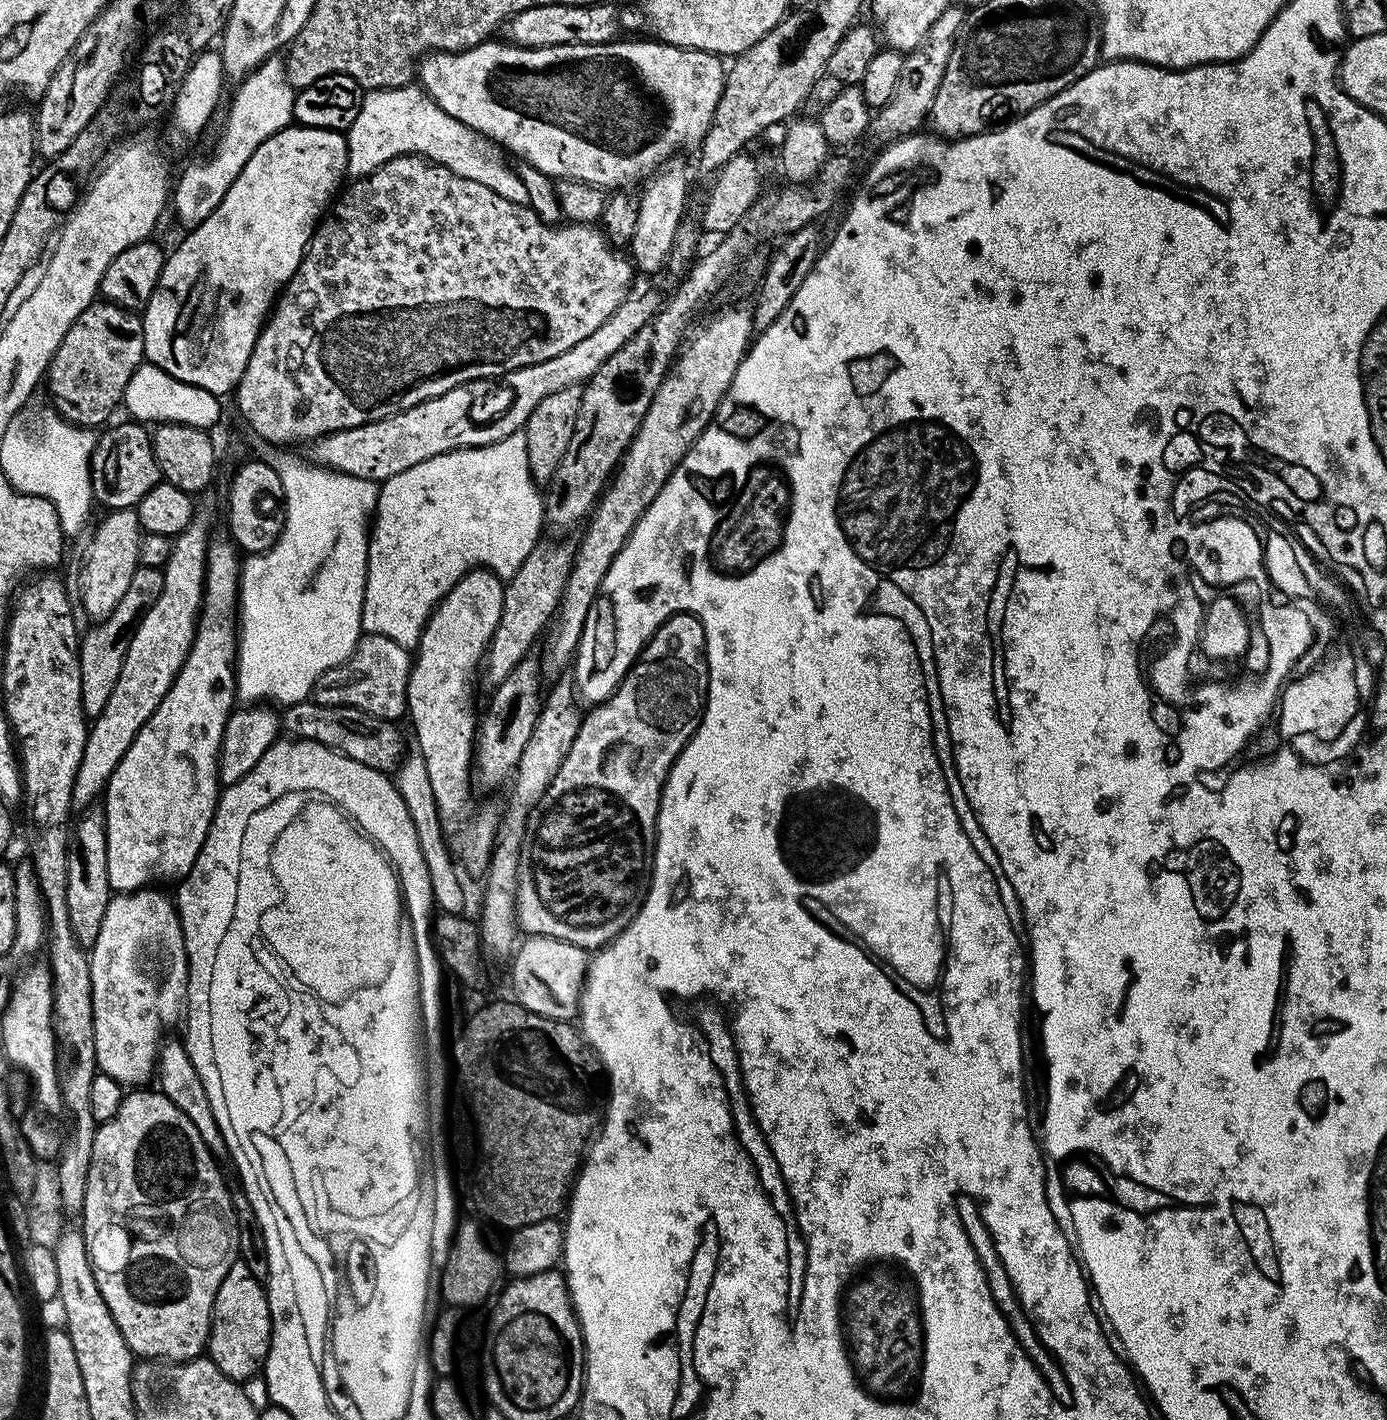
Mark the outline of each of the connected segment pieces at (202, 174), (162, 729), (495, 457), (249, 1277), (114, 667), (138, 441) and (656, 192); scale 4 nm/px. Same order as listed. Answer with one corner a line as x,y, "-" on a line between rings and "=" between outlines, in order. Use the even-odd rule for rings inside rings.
278,54
268,57
235,87
237,90
216,150
206,162
194,165
189,176
182,177
177,184
175,181
170,204
176,207
176,216
185,224
185,229
197,228
204,222
217,209
218,203
241,173
242,166
246,166
258,146
293,123
296,92
288,83
284,61
=
213,539
208,546
204,607
200,610
196,637
192,639
188,657
158,710
150,714
146,726
142,726
134,742
130,742
130,750
126,750
122,762
118,762
102,793
106,818
106,875
116,894
156,886
159,880
179,882
188,876
216,813
216,802
222,791
218,770
222,734
238,700
236,665
242,567
242,556
236,545
224,540
=
523,431
510,434
497,444
487,444
481,448
460,448
456,452
438,454
434,458
426,458
426,462
418,462
418,466
410,466
410,470
402,470
402,474
394,474
394,478
383,481
379,485
380,501
376,504
374,519
370,524
370,539
368,542
368,573
366,574
366,590
362,602
361,629
369,636
385,636
398,646
409,650
415,649
420,642
420,635
428,625
428,618
440,600
455,586
457,582
474,568
487,568
495,576
510,578
518,574
522,562
534,550
541,539
540,527
545,527
544,496
538,489
537,481
532,479
532,471
528,465
526,438
=
237,1258
226,1270
226,1278
222,1278
222,1286
218,1286
218,1294
214,1294
214,1306
212,1307
212,1325
208,1331
208,1342
206,1345
206,1356
226,1374
226,1378
237,1382
245,1382
252,1377
261,1375
264,1363
270,1350
272,1341
272,1315
268,1305
268,1294
265,1285
254,1274
250,1274
250,1266
=
139,567
130,578
130,586
126,594
122,594
122,602
114,606
114,610
104,620
93,623
88,633
83,633
80,646
80,677
82,678
82,706
85,717
95,718
102,714
102,706
114,694
114,682
118,682
118,674
122,670
122,662
126,658
126,650
130,650
130,638
134,638
134,630
146,618
146,610
158,602
164,585
164,573
158,568
=
125,421
111,425
97,437
95,452
91,456
93,499
111,511
137,506
154,486
163,481
149,429
137,421
=
673,158
663,165
643,185
643,188
644,193
639,193
638,196
640,201
638,226
634,226
630,258
639,271
641,268
644,272
656,272
667,265
674,234
685,219
684,203
688,200
688,168
680,161
680,158

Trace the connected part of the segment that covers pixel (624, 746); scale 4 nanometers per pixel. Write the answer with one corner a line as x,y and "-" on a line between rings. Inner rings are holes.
676,612
658,626
615,692
581,719
574,746
570,746
570,754
566,754
544,794
544,813
536,833
531,833
526,867
516,892
516,919
525,933
558,938
585,950
600,950
622,935
640,913
652,884
660,799
670,770
698,730
707,695
704,627
692,613

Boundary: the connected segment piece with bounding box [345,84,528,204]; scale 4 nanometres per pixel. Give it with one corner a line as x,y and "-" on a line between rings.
407,84
401,88
369,89
356,120
346,131
347,170
351,179
368,176
386,162
405,155
418,155
441,165
459,177
481,182
507,201
527,203
528,191
519,173
510,170
485,148
479,133
451,118
422,88

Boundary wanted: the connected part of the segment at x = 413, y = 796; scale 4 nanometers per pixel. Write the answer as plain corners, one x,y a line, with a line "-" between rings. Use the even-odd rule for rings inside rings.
418,750
405,755
396,772
396,787
406,802
410,816
414,820
418,832
419,846
422,856
426,860
427,869
430,870
433,901
443,913
452,916
461,916
466,910
466,894
456,874
458,873
453,857
447,848
447,839
440,824
440,815
437,812
437,803
434,802
434,792
431,789
430,774
427,773
425,759

